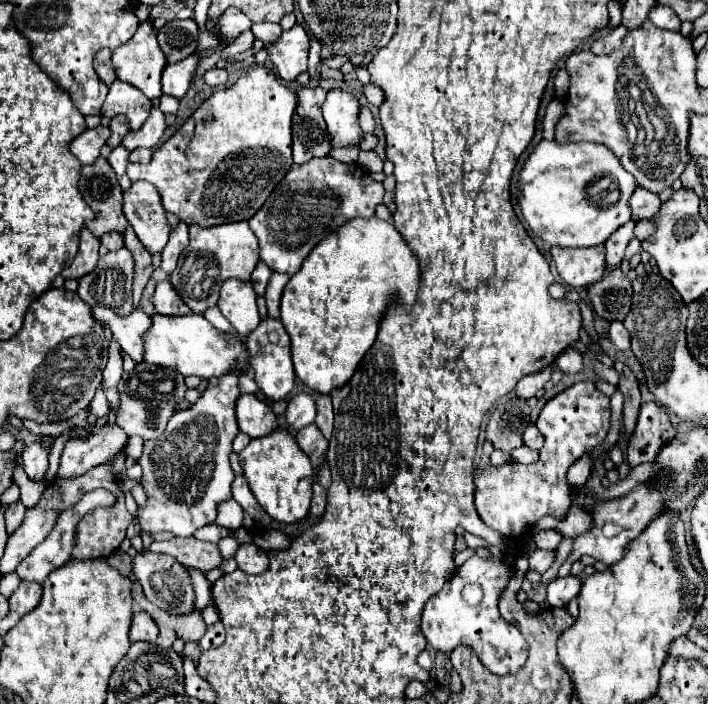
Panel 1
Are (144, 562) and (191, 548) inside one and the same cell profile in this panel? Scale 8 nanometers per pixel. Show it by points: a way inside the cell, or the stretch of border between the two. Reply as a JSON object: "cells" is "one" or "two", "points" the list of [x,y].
{"cells":"two","points":[[148,550],[153,553],[173,556],[181,565],[188,568]]}

